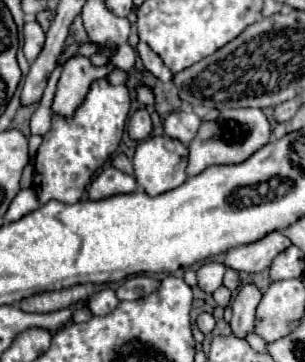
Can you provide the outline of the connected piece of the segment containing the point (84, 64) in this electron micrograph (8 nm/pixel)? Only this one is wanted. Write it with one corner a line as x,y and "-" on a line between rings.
70,58
64,64
62,76
56,86
56,94
52,100
52,114
70,118
82,106
92,82
104,78
106,74
116,70
112,65
94,66
88,58

